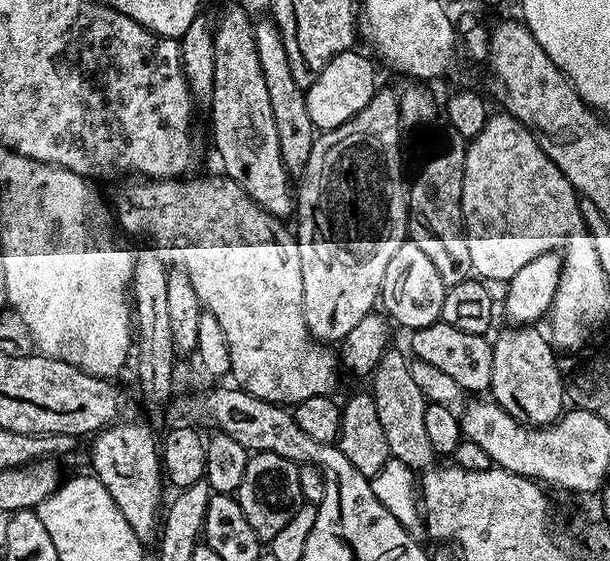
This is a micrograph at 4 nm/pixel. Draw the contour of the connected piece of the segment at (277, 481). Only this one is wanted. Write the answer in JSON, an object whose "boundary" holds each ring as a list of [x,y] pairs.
{"boundary":[[[271,450],[252,454],[247,460],[237,496],[241,511],[245,511],[245,519],[249,519],[249,527],[257,531],[260,542],[270,543],[273,535],[278,535],[281,527],[285,527],[285,523],[289,523],[300,505],[304,504],[298,464]]]}

